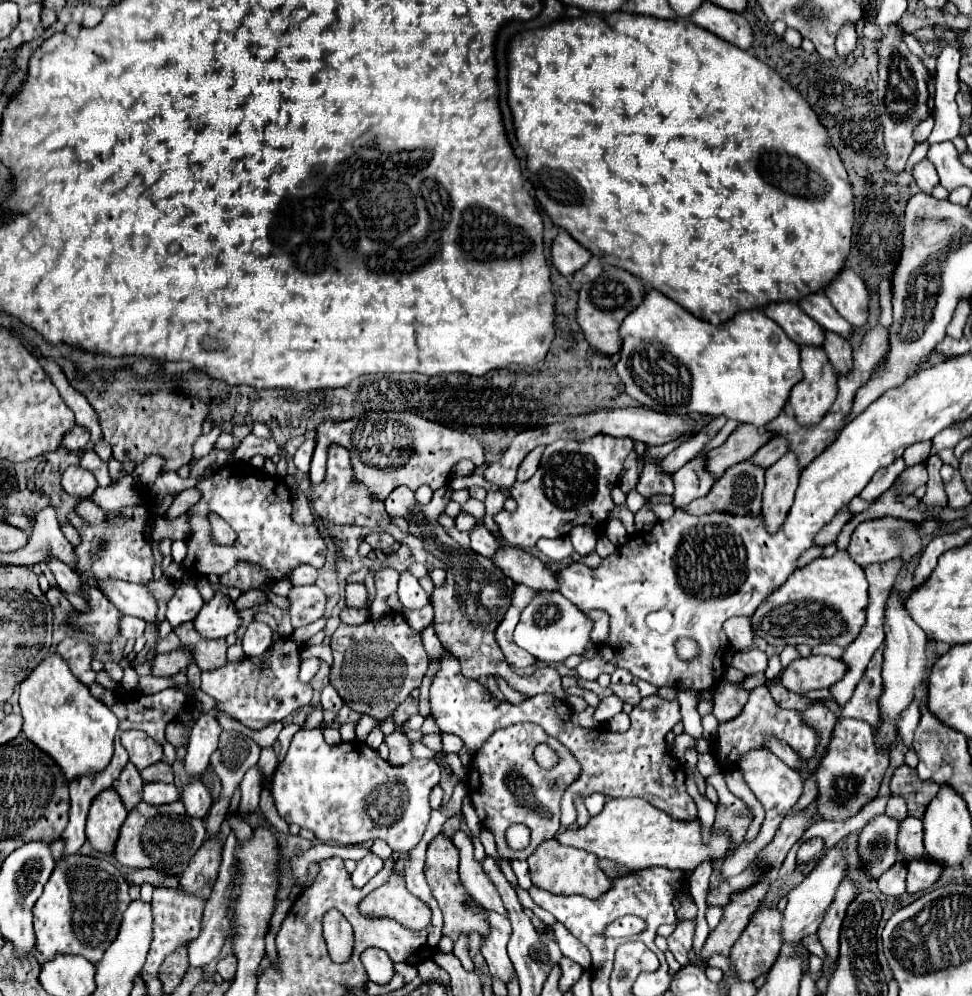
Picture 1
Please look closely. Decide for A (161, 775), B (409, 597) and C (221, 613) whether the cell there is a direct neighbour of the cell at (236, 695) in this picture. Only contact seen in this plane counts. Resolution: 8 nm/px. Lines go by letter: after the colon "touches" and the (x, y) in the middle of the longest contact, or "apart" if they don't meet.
A: apart
B: apart
C: apart

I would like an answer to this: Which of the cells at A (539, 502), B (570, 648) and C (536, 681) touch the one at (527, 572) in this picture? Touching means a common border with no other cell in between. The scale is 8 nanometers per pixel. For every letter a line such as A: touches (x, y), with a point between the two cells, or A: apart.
A: touches (515, 545)
B: touches (547, 590)
C: touches (503, 572)

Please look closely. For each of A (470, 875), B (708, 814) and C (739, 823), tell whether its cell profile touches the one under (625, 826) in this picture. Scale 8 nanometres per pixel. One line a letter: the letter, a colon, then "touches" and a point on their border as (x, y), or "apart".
A: apart
B: touches (702, 832)
C: touches (729, 836)

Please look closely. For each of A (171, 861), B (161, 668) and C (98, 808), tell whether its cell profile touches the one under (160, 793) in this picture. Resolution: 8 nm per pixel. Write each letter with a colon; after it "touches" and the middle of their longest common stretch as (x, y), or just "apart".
A: touches (159, 804)
B: apart
C: apart

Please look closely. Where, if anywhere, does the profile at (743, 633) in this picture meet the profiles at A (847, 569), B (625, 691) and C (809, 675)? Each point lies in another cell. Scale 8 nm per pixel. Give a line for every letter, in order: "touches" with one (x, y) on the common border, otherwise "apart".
A: touches (751, 626)
B: apart
C: apart

